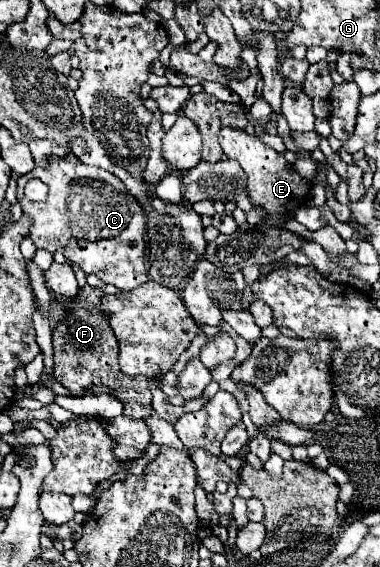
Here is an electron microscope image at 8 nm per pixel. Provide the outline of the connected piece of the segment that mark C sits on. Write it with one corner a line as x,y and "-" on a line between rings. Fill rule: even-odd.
75,155
67,157
49,157
47,167
35,167
31,173
17,179
17,201
23,207
23,215
31,217
31,233
29,237
39,249
47,249
51,253
59,251
67,257
67,261
79,265
85,273
97,275
103,283
111,283
121,291
131,291
143,283
147,283
147,269
145,269
145,213
137,199
125,189
121,179
113,177
113,173
83,165
-
29,179
41,179
49,187
47,201
35,203
23,195
23,187

